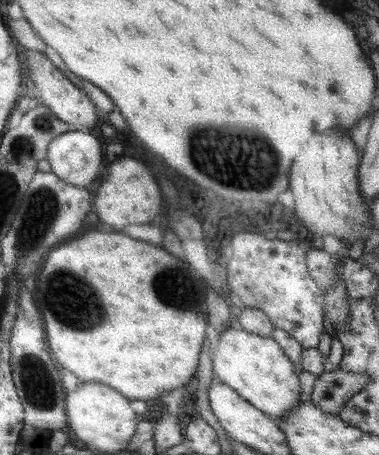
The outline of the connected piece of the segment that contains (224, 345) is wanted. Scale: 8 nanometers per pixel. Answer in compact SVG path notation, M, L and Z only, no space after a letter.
M234 326L222 332L216 352L210 360L212 372L218 376L222 384L228 384L250 402L254 408L262 410L272 420L282 420L296 404L300 404L300 384L298 384L298 368L294 368L284 354L284 350L274 344L272 338L262 338L256 334L248 334L242 328Z

